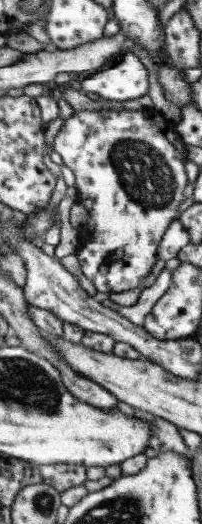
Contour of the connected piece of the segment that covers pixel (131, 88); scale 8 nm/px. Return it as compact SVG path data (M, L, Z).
M131 52L120 54L112 67L88 76L81 83L82 93L93 93L100 99L127 101L147 93L147 72Z

